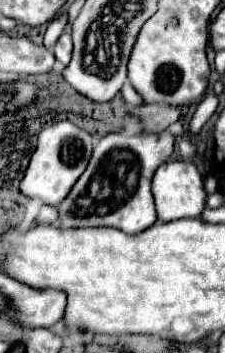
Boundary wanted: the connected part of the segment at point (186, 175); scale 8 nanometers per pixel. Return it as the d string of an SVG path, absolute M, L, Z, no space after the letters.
M169 161L161 165L153 177L153 197L157 207L157 219L167 223L183 217L201 217L207 201L207 193L203 187L203 175L195 167L193 161Z

